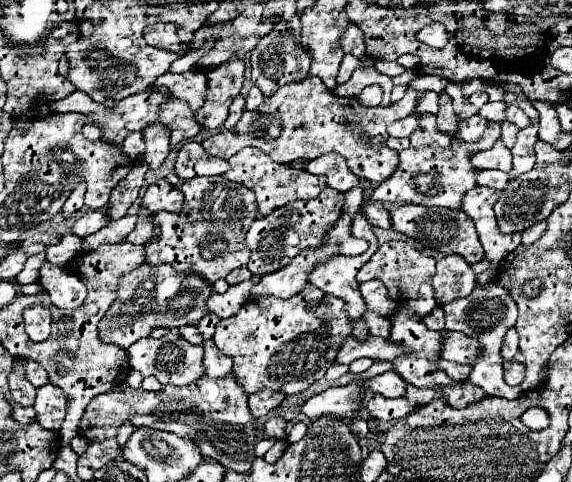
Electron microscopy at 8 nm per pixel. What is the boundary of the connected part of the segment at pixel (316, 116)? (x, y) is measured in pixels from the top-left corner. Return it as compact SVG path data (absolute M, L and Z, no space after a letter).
M418 75L410 85L408 85L408 91L404 95L404 99L392 103L392 105L378 105L378 107L364 107L356 97L338 97L334 93L328 91L328 101L324 101L324 95L320 93L314 93L314 99L312 103L298 103L300 97L296 97L296 107L288 107L288 115L282 115L276 111L272 111L272 105L270 105L270 113L260 113L260 111L244 111L240 121L236 123L234 129L224 129L220 133L214 133L210 137L206 137L202 141L204 149L216 157L224 157L224 159L230 159L232 155L236 155L240 149L244 147L258 147L260 151L264 151L266 155L270 155L274 161L278 163L292 163L294 159L300 159L300 157L308 157L308 159L316 159L324 153L340 153L346 157L348 161L348 167L354 171L354 175L358 175L360 179L368 179L372 185L380 183L380 179L386 179L388 175L392 175L392 171L396 171L396 163L398 163L398 151L390 149L386 145L386 127L402 117L406 117L408 113L412 113L412 107L418 99L418 93L424 93L424 91L436 91L436 93L442 93L446 89L448 81L442 79L442 77L430 77L430 75Z

